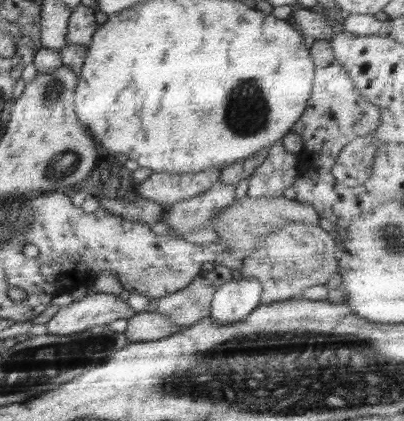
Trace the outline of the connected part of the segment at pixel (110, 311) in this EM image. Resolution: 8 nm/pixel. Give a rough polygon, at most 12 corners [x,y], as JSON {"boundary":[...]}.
{"boundary":[[97,293],[60,308],[47,334],[69,335],[137,312]]}

